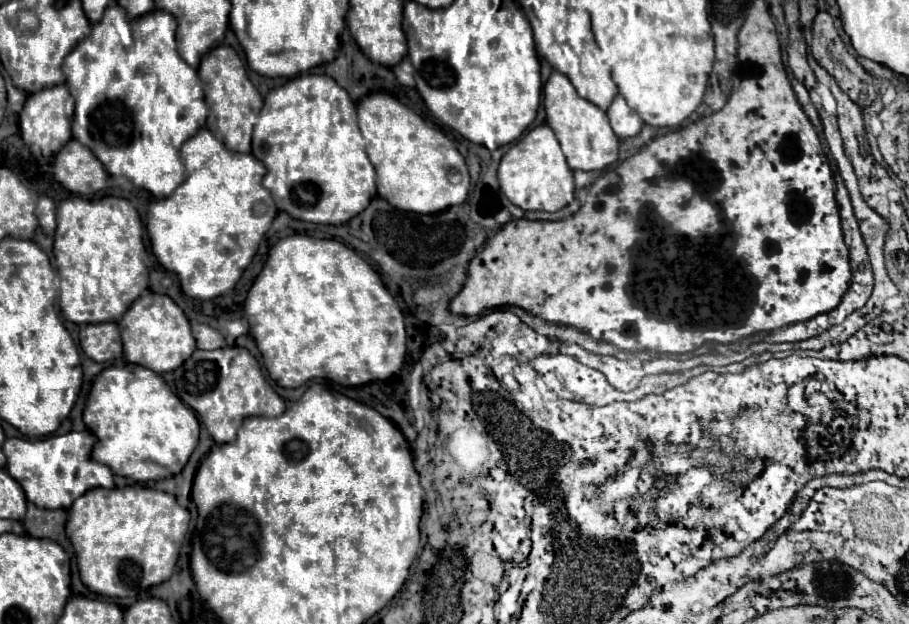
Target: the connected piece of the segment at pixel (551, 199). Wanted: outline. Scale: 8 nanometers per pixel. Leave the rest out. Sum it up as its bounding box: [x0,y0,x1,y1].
[498,125,574,211]

